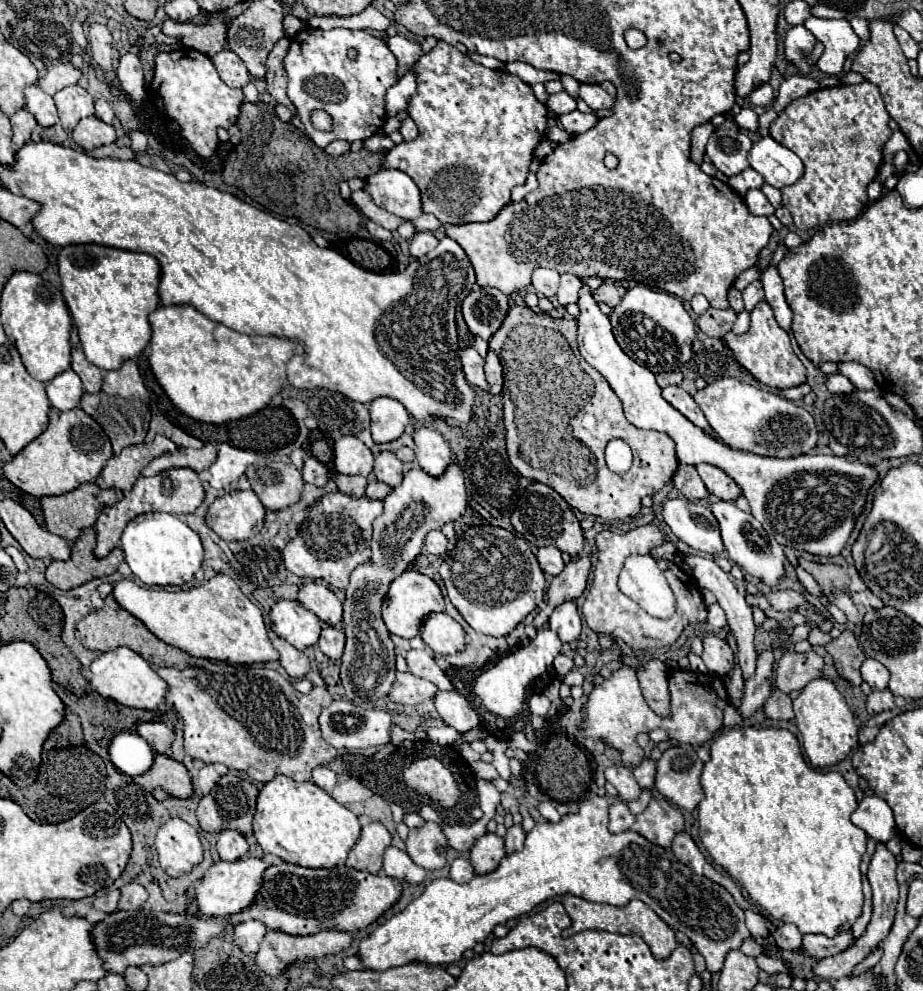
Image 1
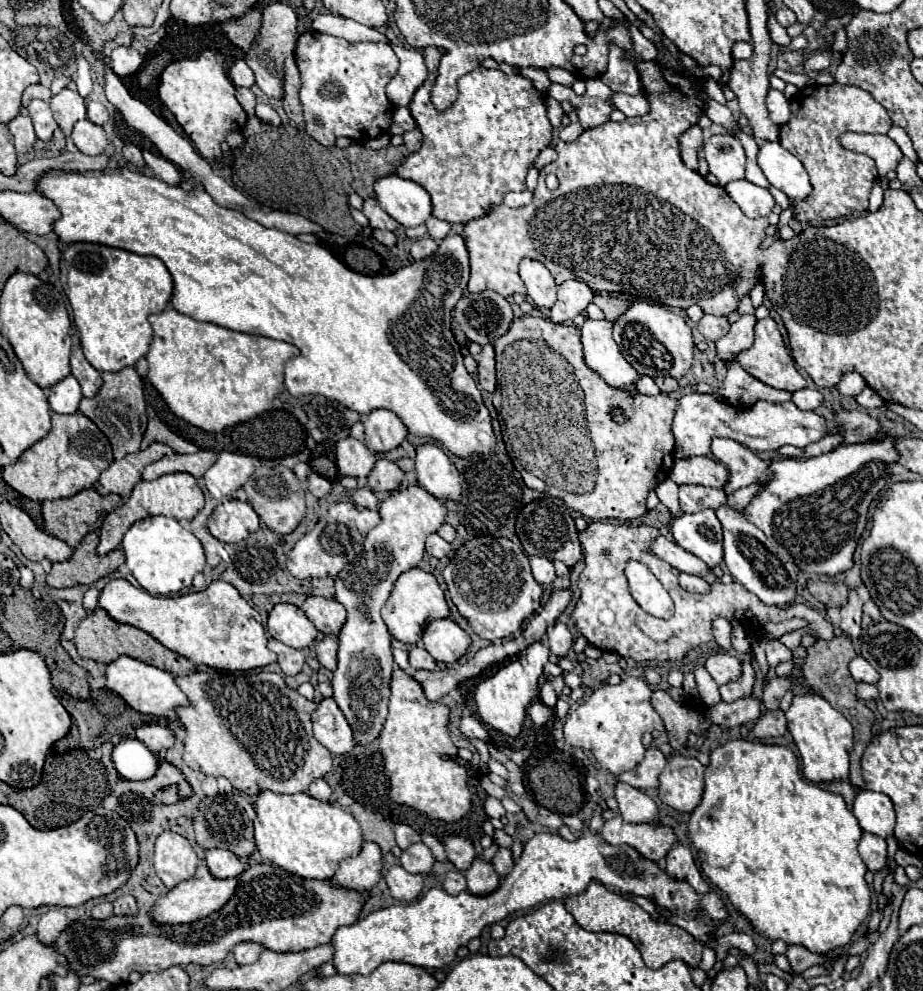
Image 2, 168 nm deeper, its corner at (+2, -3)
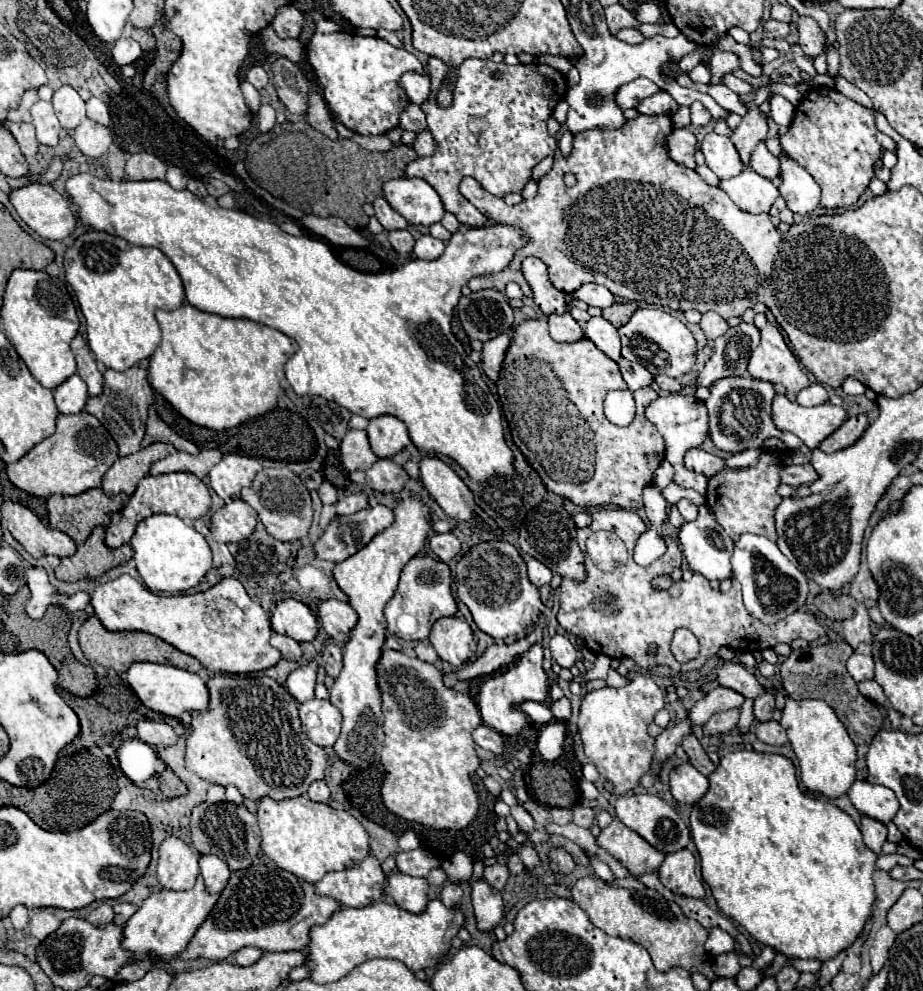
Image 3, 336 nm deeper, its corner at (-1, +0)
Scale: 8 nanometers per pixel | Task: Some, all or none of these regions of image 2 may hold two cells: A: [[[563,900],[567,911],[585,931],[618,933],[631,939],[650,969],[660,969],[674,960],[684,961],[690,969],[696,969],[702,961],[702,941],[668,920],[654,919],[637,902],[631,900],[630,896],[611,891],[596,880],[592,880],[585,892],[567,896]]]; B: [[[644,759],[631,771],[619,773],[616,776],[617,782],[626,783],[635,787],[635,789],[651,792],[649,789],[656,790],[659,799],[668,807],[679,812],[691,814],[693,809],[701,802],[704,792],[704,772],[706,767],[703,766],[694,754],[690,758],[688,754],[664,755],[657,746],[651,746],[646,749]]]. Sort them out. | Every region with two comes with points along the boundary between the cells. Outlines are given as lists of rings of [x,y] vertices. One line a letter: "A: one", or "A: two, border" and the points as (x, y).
A: one
B: two, border (666, 757), (666, 762), (658, 777), (659, 782), (656, 789)

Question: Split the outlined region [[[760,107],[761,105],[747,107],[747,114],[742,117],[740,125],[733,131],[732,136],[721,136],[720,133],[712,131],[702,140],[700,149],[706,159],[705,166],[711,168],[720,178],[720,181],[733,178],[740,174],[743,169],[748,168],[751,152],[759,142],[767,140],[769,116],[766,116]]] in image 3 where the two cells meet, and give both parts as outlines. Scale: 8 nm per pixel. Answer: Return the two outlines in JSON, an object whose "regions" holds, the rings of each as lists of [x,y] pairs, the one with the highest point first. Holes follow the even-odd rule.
{"regions":[[[[761,105],[747,107],[747,114],[742,117],[740,125],[729,137],[738,150],[745,168],[749,167],[749,159],[754,148],[759,142],[767,140],[769,116],[766,116],[760,107]]],[[[712,131],[704,137],[700,149],[706,159],[705,166],[711,168],[720,181],[733,178],[745,169],[738,150],[728,136]]]]}

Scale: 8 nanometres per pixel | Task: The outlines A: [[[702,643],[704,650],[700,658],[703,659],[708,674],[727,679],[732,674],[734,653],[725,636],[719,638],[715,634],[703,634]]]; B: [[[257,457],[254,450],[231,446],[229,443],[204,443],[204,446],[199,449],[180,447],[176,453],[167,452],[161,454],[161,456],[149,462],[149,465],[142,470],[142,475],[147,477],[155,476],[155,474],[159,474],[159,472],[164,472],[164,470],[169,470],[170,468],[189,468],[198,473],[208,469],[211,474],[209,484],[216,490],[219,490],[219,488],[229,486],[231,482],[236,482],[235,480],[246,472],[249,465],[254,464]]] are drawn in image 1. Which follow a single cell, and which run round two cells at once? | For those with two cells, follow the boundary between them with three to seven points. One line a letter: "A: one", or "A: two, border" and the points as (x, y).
A: one
B: two, border (217, 444), (215, 458), (208, 468)

